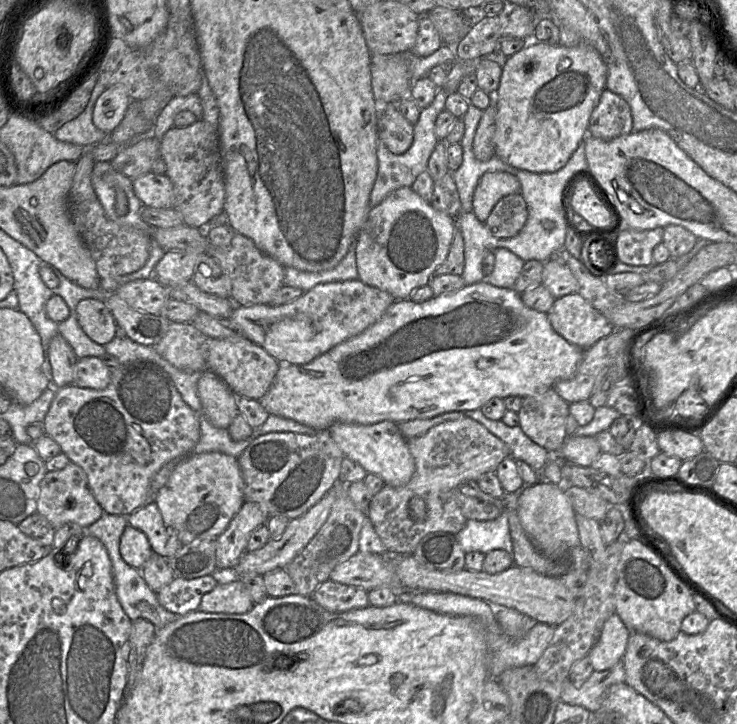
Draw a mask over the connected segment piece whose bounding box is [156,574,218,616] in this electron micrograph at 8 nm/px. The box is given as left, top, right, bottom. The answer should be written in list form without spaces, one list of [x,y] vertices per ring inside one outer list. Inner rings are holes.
[[[212,574],[194,579],[175,577],[173,581],[156,592],[159,603],[177,616],[196,611],[202,597],[212,591],[218,582]]]

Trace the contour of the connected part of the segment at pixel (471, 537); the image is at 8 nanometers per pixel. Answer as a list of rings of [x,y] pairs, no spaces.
[[[507,510],[494,520],[468,519],[463,529],[454,536],[465,553],[487,554],[497,549],[505,550],[511,556],[513,553]]]

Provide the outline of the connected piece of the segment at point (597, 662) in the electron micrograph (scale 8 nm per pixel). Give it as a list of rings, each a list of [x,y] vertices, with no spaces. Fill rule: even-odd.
[[[617,614],[606,620],[597,643],[587,655],[594,671],[608,670],[622,661],[629,635],[629,629]]]

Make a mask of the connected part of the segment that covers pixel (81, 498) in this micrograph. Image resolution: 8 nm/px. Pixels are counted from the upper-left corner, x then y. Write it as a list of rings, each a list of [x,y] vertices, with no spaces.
[[[73,462],[56,471],[47,471],[39,485],[37,512],[43,515],[56,529],[66,523],[76,523],[87,528],[104,513],[89,489],[84,470]]]

